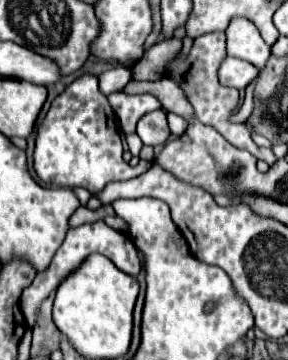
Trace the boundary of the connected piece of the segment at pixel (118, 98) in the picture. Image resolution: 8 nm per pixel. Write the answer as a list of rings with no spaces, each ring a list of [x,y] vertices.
[[[113,92],[107,96],[107,100],[117,116],[118,126],[120,130],[123,130],[123,134],[135,132],[135,126],[143,114],[161,108],[161,102],[153,94],[129,96],[123,92]]]

